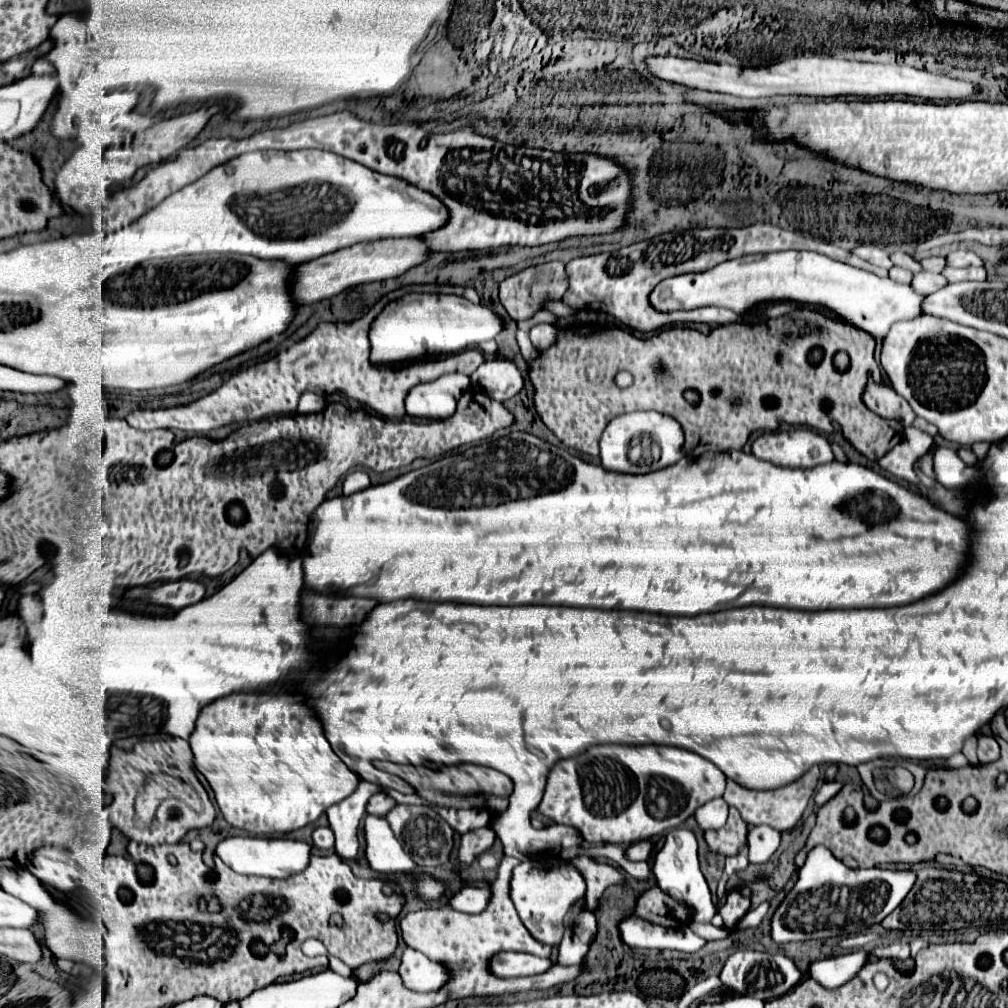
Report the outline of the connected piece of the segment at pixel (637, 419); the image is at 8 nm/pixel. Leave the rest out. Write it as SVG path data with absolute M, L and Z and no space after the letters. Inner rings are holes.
M635 411L615 417L601 435L601 465L619 473L649 473L677 463L683 457L683 429L663 413Z

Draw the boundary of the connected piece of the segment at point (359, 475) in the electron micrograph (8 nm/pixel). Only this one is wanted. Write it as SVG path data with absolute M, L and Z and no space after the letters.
M355 471L351 473L345 483L343 483L343 495L351 495L351 493L359 493L361 489L367 489L371 483L369 483L369 477L367 473L363 471Z

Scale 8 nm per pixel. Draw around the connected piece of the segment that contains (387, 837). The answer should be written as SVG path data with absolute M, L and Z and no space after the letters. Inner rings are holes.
M375 815L365 817L365 841L367 841L365 855L369 853L367 861L373 871L377 873L405 871L407 873L415 867L413 859L401 847L389 823L385 821L385 817L375 817Z

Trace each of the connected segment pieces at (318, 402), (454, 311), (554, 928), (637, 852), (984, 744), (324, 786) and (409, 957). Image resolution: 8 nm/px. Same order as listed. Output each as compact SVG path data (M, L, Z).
M307 391L301 395L299 399L299 407L297 407L297 413L317 413L323 409L323 403L325 399L313 391Z
M413 293L389 303L373 321L369 331L371 361L373 365L395 365L427 355L451 355L481 345L483 341L491 341L503 329L503 317L485 305L473 305L457 295Z
M527 861L517 865L511 877L511 899L521 921L537 941L547 943L551 947L561 943L563 917L573 903L585 897L585 891L587 885L581 877L581 871L569 861L557 865L539 865L535 861Z
M649 839L647 841L635 841L625 851L625 859L627 861L649 861L653 849L655 849L655 843Z
M979 735L979 747L977 747L977 755L981 763L993 763L999 759L999 745L993 737L987 735Z
M287 681L265 693L231 693L229 697L221 697L221 701L213 701L197 717L189 745L195 755L195 767L213 787L227 823L253 835L297 831L317 821L327 807L349 797L359 783L359 777L335 755L323 733L321 719L313 713L313 705L309 705L297 681Z
M406 948L403 953L399 975L413 991L435 991L447 981L447 971L441 965L429 961L423 953L412 948Z

